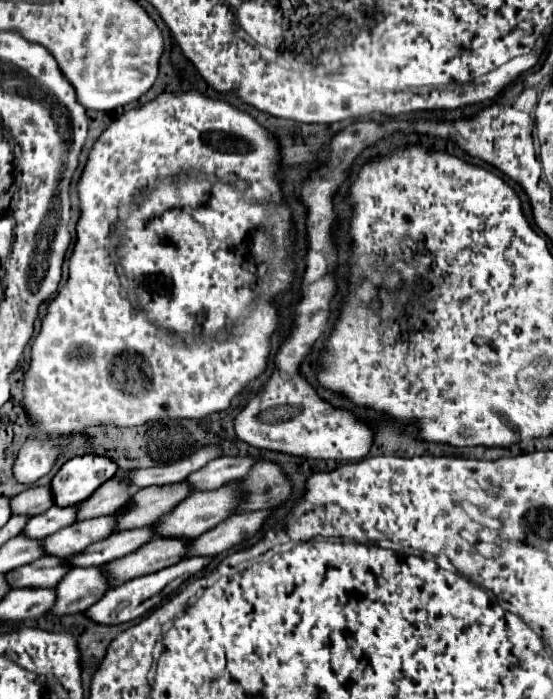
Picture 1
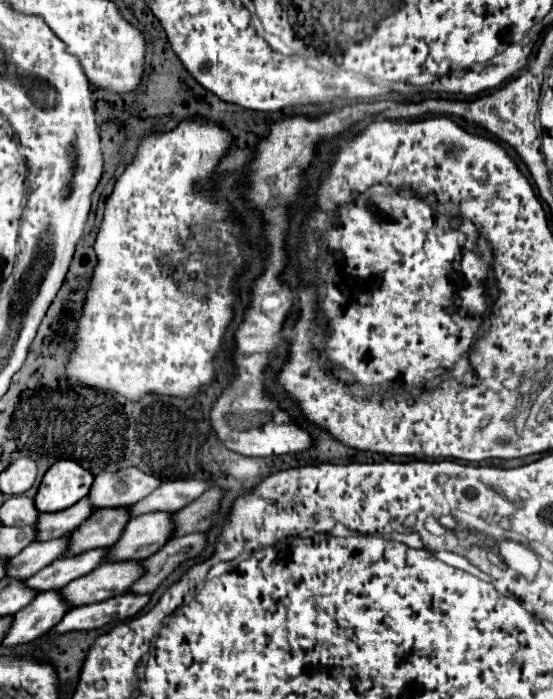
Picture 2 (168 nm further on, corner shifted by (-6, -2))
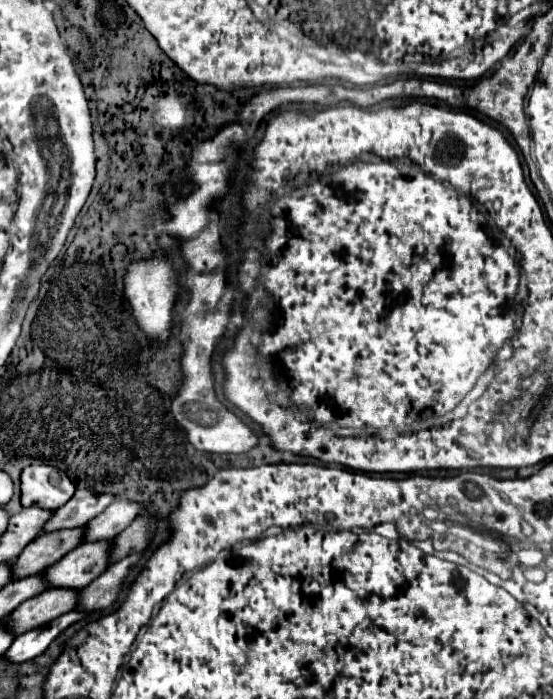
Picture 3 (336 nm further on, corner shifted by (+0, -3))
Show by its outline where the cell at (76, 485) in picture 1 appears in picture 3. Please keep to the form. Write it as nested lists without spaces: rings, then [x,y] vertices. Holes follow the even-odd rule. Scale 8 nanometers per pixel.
[[[28,465],[20,473],[22,507],[38,505],[40,509],[54,511],[74,495],[74,489],[70,479],[56,467]]]

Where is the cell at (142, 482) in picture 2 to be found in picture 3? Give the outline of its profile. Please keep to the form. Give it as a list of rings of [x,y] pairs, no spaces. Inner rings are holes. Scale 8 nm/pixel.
[[[78,489],[66,505],[58,507],[52,513],[52,517],[42,525],[42,531],[52,533],[60,529],[84,527],[90,517],[102,513],[112,501],[114,501],[114,495],[94,495],[92,491]]]

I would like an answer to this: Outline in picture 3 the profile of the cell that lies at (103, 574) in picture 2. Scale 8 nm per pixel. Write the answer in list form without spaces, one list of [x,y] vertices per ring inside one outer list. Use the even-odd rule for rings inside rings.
[[[46,589],[40,595],[26,599],[20,603],[8,617],[6,617],[6,629],[18,637],[26,631],[38,629],[44,623],[50,623],[52,619],[72,611],[78,603],[78,591],[72,589]]]

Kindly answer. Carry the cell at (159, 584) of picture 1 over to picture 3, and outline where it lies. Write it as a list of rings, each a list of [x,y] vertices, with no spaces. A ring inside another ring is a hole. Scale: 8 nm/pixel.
[[[70,611],[70,613],[64,613],[62,617],[38,627],[38,629],[32,629],[24,635],[18,635],[10,649],[4,653],[4,657],[10,661],[10,663],[24,663],[24,661],[30,661],[38,655],[42,655],[46,651],[46,647],[54,641],[56,635],[60,635],[68,625],[76,623],[76,621],[82,621],[86,617],[86,613],[80,613],[80,611]]]

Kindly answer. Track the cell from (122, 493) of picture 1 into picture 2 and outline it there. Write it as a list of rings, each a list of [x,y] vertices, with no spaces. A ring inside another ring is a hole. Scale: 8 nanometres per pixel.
[[[82,498],[76,502],[76,506],[70,506],[68,510],[60,510],[56,514],[40,514],[36,528],[40,530],[40,542],[42,540],[52,540],[52,538],[62,538],[70,532],[74,532],[90,514],[94,512],[94,506],[90,498]]]

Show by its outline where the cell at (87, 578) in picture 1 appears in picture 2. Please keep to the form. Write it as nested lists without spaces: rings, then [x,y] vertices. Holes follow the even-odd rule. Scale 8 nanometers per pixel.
[[[46,590],[38,594],[32,604],[14,614],[12,630],[8,630],[4,646],[32,642],[34,638],[50,632],[52,626],[56,626],[64,614],[68,614],[68,610],[72,610],[72,606],[68,600],[64,600],[60,590]]]

